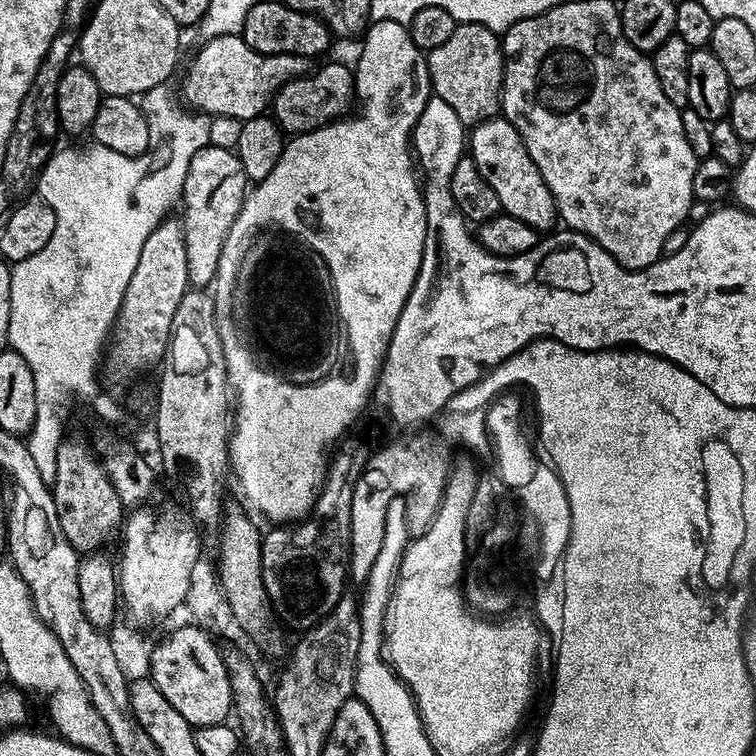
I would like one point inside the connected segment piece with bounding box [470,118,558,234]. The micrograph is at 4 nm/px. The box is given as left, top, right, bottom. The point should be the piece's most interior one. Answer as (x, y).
(496, 147)

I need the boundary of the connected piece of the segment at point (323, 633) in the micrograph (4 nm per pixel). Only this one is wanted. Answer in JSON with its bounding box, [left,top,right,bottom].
[274,594,359,750]

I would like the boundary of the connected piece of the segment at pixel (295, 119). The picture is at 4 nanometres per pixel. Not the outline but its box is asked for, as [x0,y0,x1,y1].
[270,64,354,134]

